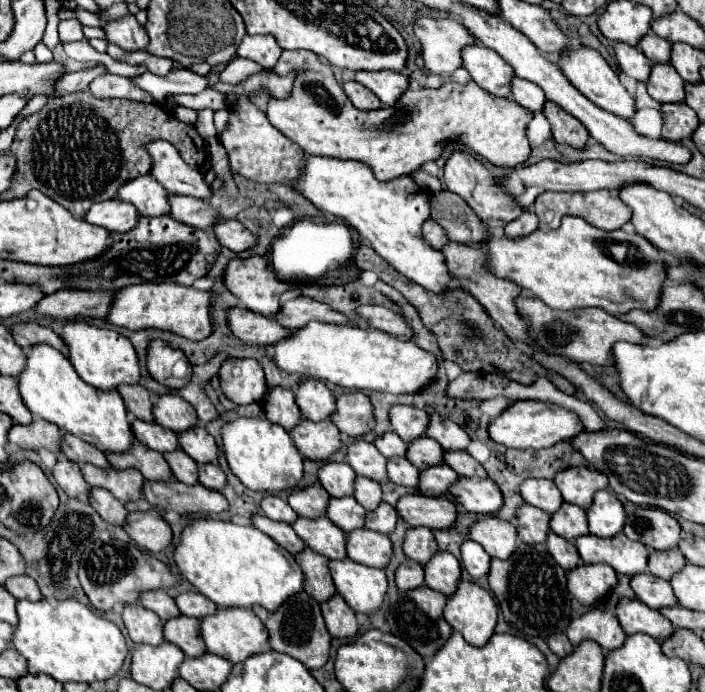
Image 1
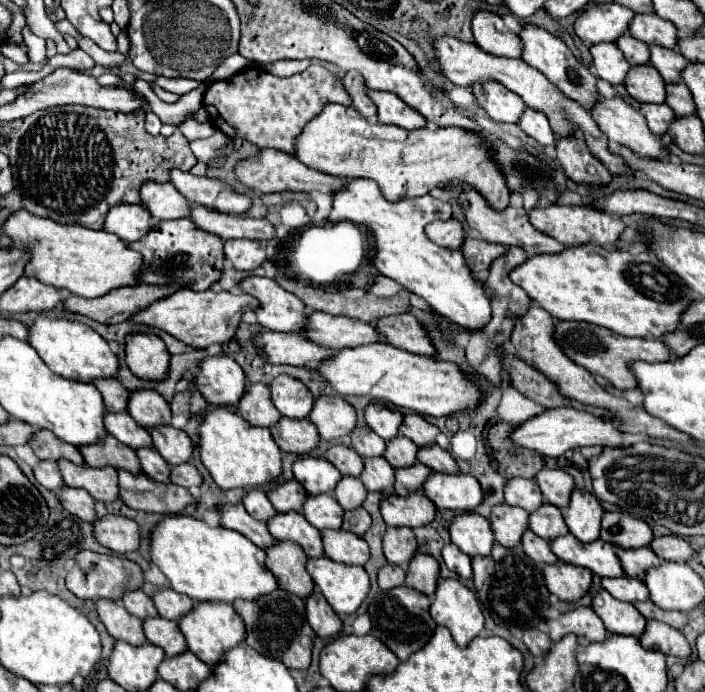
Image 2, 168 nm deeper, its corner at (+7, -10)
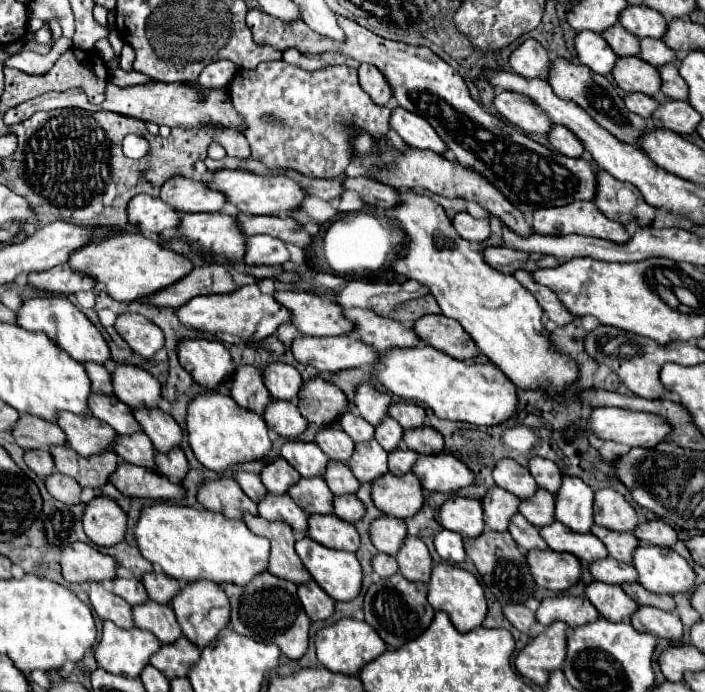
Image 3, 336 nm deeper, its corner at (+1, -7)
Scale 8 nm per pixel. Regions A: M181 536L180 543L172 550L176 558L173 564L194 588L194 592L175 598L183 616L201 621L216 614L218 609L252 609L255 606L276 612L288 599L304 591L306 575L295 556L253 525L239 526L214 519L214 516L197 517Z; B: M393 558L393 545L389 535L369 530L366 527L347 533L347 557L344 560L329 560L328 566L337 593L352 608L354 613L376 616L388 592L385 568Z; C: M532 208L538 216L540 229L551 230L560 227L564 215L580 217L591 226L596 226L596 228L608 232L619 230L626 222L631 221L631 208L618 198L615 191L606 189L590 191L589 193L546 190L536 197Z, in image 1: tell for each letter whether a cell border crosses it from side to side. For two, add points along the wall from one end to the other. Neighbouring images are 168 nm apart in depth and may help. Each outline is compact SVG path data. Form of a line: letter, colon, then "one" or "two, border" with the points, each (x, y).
A: two, border (194, 592), (205, 595), (219, 608)
B: two, border (346, 557), (360, 564), (363, 563), (384, 569)
C: one

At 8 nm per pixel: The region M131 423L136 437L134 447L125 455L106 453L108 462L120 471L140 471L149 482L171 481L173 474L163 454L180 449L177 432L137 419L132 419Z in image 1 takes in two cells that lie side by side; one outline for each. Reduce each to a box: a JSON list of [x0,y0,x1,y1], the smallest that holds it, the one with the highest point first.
[[131,419,180,455],[106,439,173,482]]

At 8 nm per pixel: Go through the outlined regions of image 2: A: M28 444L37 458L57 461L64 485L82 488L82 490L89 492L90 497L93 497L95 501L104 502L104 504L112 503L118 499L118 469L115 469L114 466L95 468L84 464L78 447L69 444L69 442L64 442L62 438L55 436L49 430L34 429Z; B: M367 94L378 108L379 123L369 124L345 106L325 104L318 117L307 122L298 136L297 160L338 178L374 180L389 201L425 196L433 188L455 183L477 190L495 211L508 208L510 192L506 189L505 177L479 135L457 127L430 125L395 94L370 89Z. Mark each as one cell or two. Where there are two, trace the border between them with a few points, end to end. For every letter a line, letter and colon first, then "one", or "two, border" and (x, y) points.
A: two, border (57, 461), (60, 458), (66, 458), (74, 463), (83, 464)
B: two, border (379, 123), (396, 125), (408, 130), (419, 129), (428, 124)

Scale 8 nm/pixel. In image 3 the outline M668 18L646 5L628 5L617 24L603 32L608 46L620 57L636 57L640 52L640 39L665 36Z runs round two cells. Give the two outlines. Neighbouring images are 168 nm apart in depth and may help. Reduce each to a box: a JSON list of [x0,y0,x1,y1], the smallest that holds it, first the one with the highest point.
[[618,5,668,39],[602,22,640,57]]

